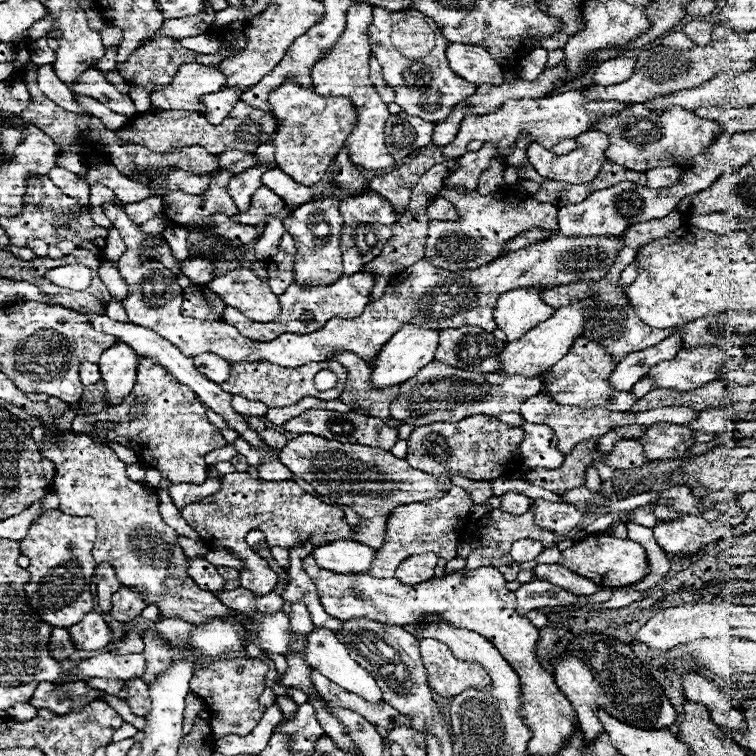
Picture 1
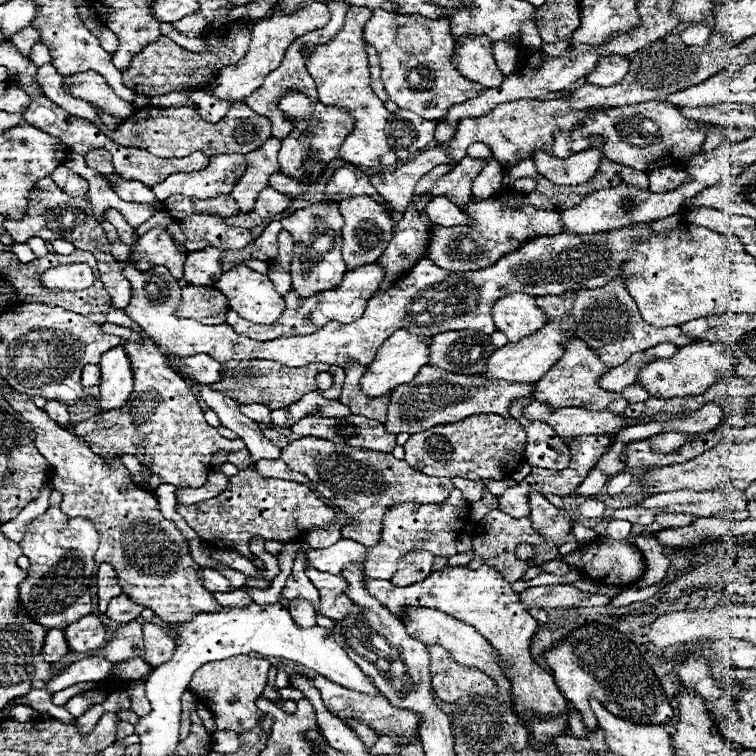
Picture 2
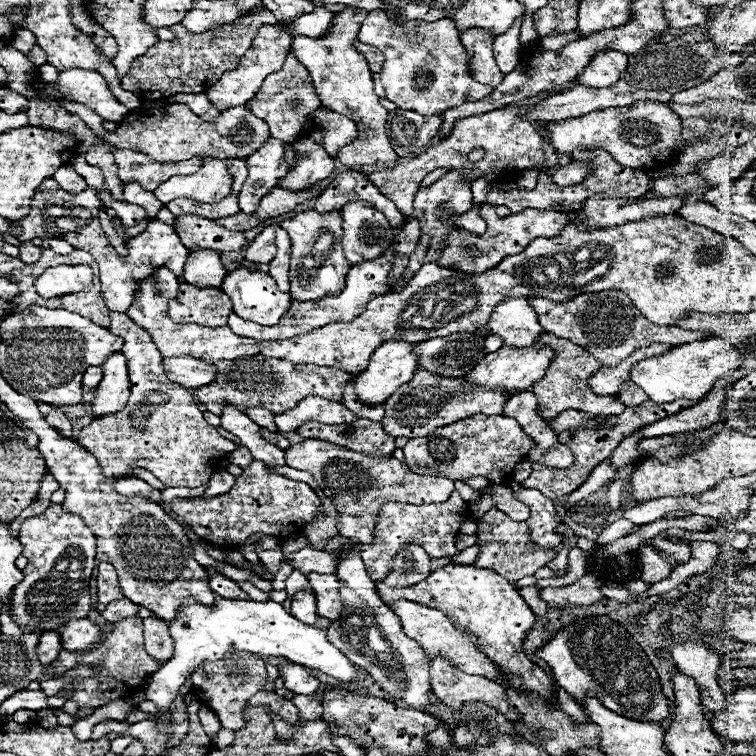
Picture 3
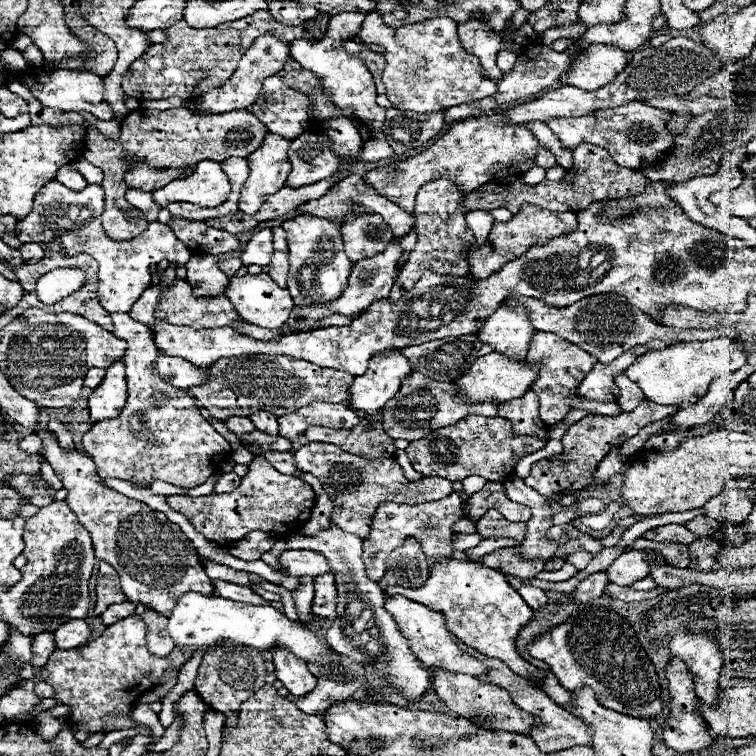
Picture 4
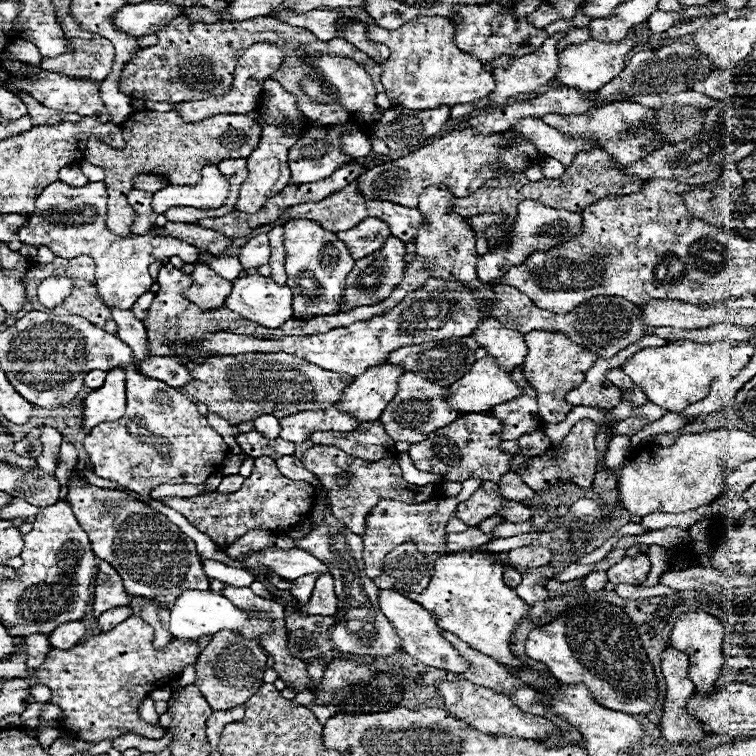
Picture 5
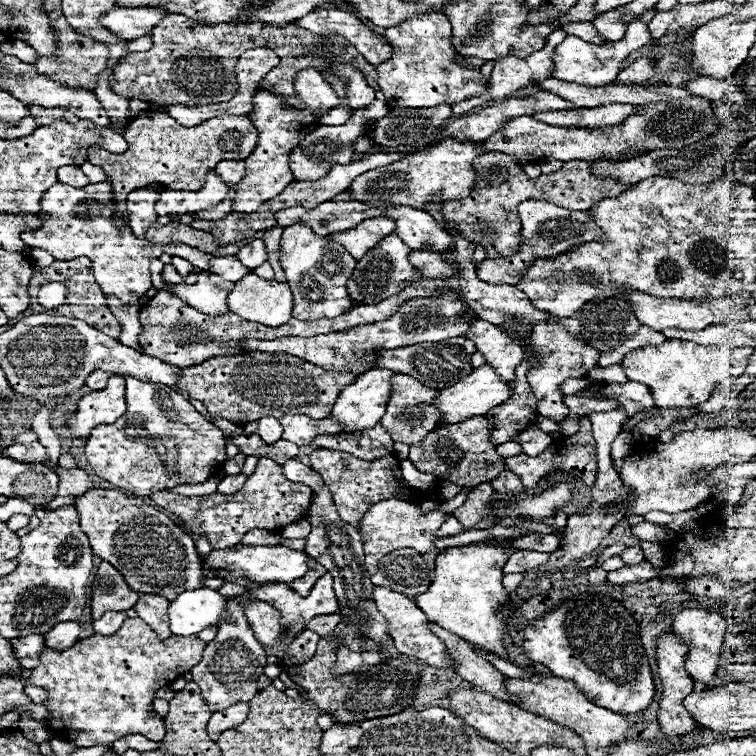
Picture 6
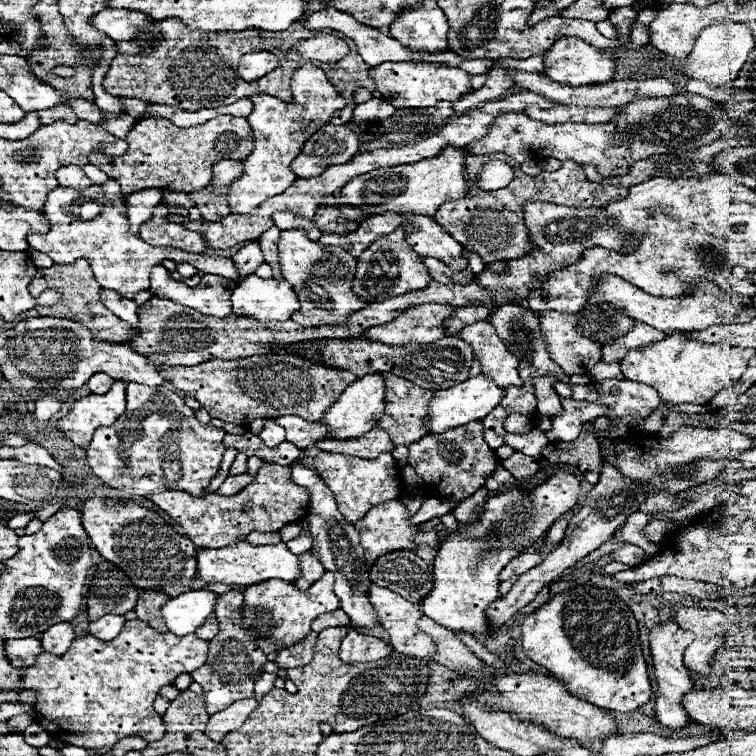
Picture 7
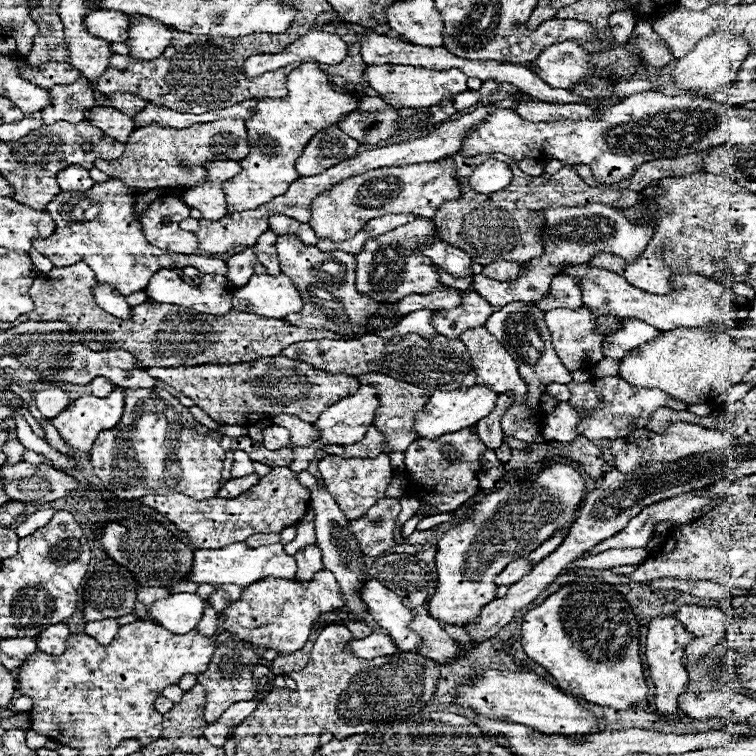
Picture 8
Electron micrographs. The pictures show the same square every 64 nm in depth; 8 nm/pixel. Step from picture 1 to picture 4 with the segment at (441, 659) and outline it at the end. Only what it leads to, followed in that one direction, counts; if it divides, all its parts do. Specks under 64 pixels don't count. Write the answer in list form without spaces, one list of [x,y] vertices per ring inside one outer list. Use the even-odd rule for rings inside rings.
[[[436,668],[434,670],[434,678],[432,678],[432,688],[438,694],[438,698],[450,708],[454,710],[458,716],[464,718],[472,718],[470,712],[480,710],[482,716],[478,718],[480,722],[488,722],[492,720],[492,728],[494,730],[506,730],[506,732],[518,732],[518,734],[528,734],[532,724],[534,724],[534,716],[530,716],[528,712],[520,710],[516,704],[512,704],[510,694],[496,686],[496,684],[486,684],[480,682],[476,676],[468,676],[468,674],[460,674],[460,672],[450,672],[446,668]]]

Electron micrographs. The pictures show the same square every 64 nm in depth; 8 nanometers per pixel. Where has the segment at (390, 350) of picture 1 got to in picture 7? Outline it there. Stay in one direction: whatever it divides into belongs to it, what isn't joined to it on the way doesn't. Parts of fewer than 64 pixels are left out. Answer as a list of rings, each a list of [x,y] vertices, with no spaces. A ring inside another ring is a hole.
[[[372,372],[350,384],[320,422],[328,422],[334,428],[334,432],[326,434],[326,438],[346,440],[346,438],[360,438],[360,434],[372,430],[376,422],[382,418],[382,414],[384,414],[384,376],[380,372]]]

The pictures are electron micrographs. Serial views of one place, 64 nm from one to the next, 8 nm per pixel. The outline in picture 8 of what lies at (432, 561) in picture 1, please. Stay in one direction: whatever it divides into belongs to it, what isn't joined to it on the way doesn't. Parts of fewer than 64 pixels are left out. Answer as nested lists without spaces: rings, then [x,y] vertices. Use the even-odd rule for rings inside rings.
[[[386,554],[376,558],[370,576],[400,594],[402,602],[412,608],[422,606],[434,594],[436,586],[436,574],[412,554]]]

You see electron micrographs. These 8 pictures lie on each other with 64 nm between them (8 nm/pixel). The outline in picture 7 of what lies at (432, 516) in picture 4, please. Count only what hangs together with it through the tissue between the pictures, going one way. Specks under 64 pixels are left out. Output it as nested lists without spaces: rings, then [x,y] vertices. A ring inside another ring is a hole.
[[[388,500],[388,502],[372,506],[368,510],[368,514],[364,518],[360,518],[354,526],[360,530],[360,542],[362,542],[362,548],[364,548],[366,564],[372,566],[376,562],[376,558],[390,554],[392,550],[416,550],[420,544],[414,542],[414,536],[418,532],[428,532],[428,530],[436,528],[438,524],[440,524],[440,518],[432,518],[432,520],[422,522],[420,526],[412,526],[406,506],[400,500]]]

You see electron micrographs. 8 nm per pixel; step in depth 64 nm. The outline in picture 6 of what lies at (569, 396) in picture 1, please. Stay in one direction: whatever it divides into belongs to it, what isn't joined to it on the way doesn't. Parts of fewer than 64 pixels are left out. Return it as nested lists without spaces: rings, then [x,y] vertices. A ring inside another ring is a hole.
[[[556,320],[552,322],[544,322],[544,324],[536,324],[528,344],[532,346],[534,352],[534,360],[536,364],[530,366],[526,378],[538,398],[538,412],[544,418],[550,418],[554,422],[560,422],[568,416],[568,406],[562,404],[562,392],[560,386],[568,380],[568,378],[584,378],[592,368],[596,368],[596,362],[600,358],[600,352],[586,346],[582,340],[576,340],[572,334],[568,334],[564,330],[564,326],[560,326]]]

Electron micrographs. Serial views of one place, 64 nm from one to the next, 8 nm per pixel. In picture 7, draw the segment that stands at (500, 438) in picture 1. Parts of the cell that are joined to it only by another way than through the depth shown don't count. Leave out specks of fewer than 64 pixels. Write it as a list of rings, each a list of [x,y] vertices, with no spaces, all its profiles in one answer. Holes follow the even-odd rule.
[[[474,420],[440,434],[428,434],[420,442],[408,446],[408,450],[408,464],[426,480],[432,494],[442,500],[464,500],[472,496],[486,478],[494,474],[496,464],[500,464],[500,458],[484,440],[482,420]],[[530,430],[528,434],[526,434],[526,456],[538,456],[540,452],[542,452],[542,448],[544,446],[548,446],[548,438],[546,438],[546,434],[544,432],[540,432],[540,430]]]

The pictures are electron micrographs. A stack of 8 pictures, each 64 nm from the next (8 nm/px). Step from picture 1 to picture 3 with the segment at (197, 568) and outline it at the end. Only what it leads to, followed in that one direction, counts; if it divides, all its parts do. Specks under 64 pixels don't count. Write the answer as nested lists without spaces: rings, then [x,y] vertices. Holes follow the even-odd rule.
[[[210,574],[208,576],[208,586],[212,592],[220,594],[222,598],[236,598],[236,600],[250,600],[250,596],[246,592],[242,592],[240,586],[236,586],[230,578],[222,576],[222,574]]]

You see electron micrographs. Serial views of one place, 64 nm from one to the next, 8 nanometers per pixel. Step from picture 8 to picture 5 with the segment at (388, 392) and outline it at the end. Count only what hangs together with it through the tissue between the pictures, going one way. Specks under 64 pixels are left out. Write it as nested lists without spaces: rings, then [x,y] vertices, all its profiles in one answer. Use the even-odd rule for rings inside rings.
[[[404,372],[398,382],[396,398],[392,402],[388,402],[386,410],[380,416],[380,422],[386,428],[386,434],[392,436],[396,442],[410,442],[412,444],[412,442],[420,442],[420,440],[428,438],[430,432],[452,424],[462,414],[448,404],[446,396],[448,396],[446,386],[438,386],[430,380],[424,380],[414,372]]]

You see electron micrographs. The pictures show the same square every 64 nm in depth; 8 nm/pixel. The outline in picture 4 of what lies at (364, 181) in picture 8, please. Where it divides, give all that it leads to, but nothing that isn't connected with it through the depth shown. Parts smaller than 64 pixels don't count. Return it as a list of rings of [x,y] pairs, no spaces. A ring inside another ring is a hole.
[[[498,112],[498,114],[466,118],[462,122],[456,122],[428,150],[414,154],[404,162],[374,168],[364,176],[364,180],[378,194],[386,196],[400,208],[414,212],[416,192],[420,190],[420,186],[424,186],[430,180],[448,176],[456,180],[456,186],[462,192],[472,192],[478,186],[490,182],[492,178],[516,176],[530,170],[532,166],[550,168],[556,166],[556,158],[548,148],[540,146],[536,136],[524,124],[508,124],[506,116]]]

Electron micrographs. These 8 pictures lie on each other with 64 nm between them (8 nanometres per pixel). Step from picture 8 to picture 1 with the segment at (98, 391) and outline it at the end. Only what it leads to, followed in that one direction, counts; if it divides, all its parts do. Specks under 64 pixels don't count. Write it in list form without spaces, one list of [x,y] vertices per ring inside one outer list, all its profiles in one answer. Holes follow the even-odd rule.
[[[84,360],[82,364],[80,364],[80,380],[88,386],[88,384],[96,384],[98,380],[100,380],[100,370],[98,370],[98,366],[96,364],[92,364],[92,362],[88,362],[88,360]]]

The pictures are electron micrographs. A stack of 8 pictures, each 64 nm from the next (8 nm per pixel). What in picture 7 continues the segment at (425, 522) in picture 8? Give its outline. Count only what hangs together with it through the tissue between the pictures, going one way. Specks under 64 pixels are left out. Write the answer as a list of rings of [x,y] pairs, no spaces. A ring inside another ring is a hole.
[[[452,513],[441,516],[440,521],[445,526],[445,528],[438,533],[438,537],[440,538],[449,535],[458,528],[459,523]]]

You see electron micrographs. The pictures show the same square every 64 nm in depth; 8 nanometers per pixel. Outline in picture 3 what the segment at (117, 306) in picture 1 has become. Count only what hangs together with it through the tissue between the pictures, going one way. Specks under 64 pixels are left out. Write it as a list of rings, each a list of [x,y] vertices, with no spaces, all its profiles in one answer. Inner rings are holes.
[[[110,312],[110,332],[124,338],[122,352],[128,360],[132,394],[124,410],[94,418],[84,426],[78,434],[78,442],[98,458],[102,472],[108,476],[130,478],[130,466],[136,464],[160,478],[164,486],[198,488],[208,484],[210,476],[217,471],[212,467],[212,459],[221,459],[238,445],[220,436],[216,428],[204,420],[188,388],[166,376],[162,354],[144,328],[136,326],[122,312]]]

